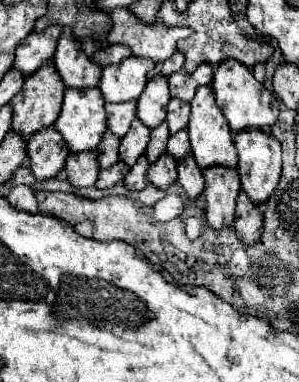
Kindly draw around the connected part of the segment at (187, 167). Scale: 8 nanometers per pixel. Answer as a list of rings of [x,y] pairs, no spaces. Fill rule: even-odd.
[[[191,152],[187,154],[187,158],[181,158],[179,160],[179,184],[185,192],[187,198],[195,200],[201,196],[203,192],[203,176],[201,176],[201,170],[195,166],[195,160],[191,158]]]

